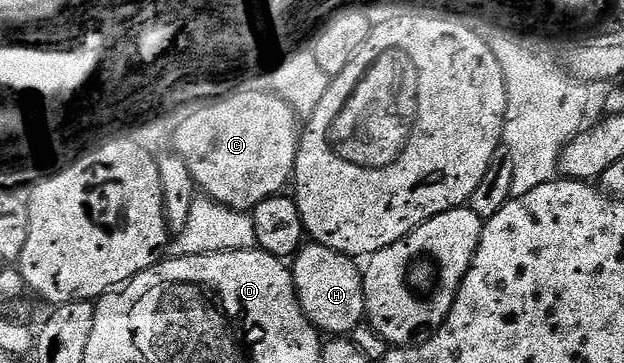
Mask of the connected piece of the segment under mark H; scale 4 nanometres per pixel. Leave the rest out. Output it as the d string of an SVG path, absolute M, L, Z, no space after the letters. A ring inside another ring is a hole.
M314 242L301 246L291 260L290 270L298 301L308 320L325 336L351 336L353 329L365 322L364 276L361 268L356 268L356 263L353 256L326 249L321 243Z

